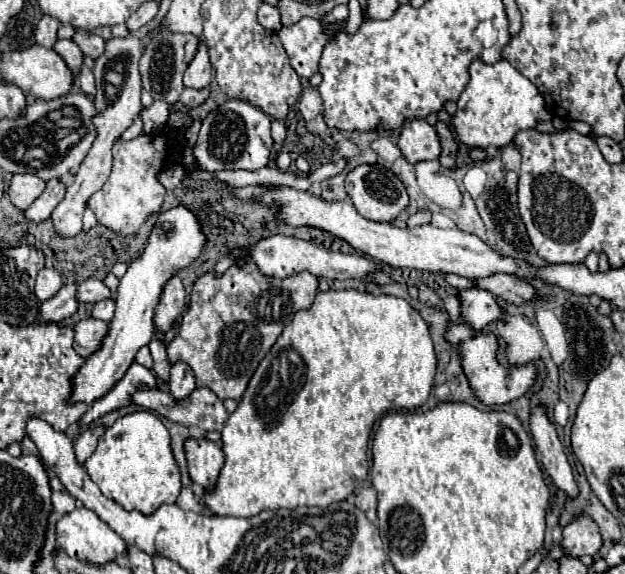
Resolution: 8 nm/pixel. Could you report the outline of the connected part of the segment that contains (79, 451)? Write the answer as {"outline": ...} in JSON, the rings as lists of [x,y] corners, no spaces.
{"outline":[[[89,427],[85,429],[77,441],[75,441],[75,455],[79,459],[79,463],[85,463],[85,459],[95,451],[97,447],[97,439],[103,435],[103,427]]]}

